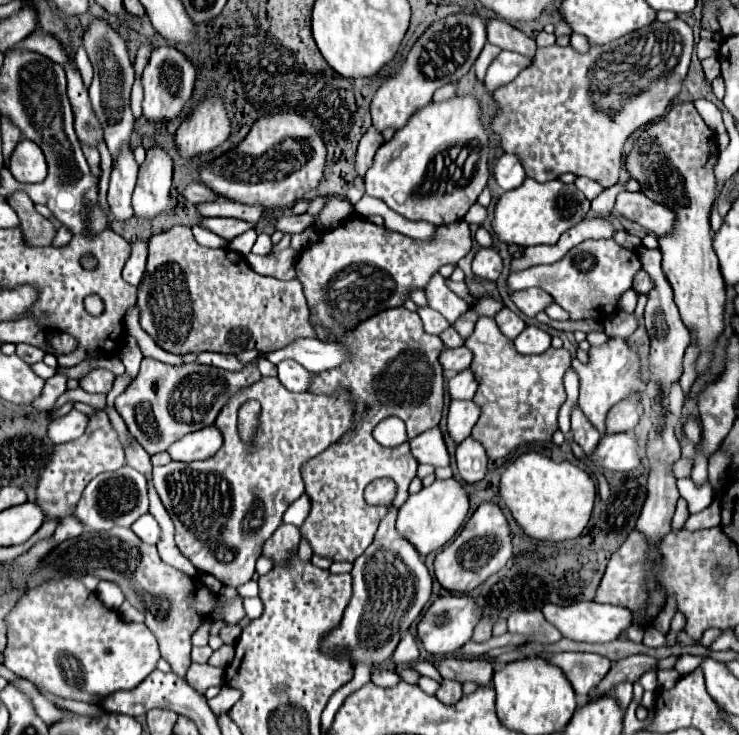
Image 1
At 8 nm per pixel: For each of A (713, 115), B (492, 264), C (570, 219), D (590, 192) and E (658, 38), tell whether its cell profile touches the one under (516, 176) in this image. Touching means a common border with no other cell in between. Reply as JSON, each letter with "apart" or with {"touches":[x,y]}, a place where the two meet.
{"A":"apart","B":"apart","C":{"touches":[515,188]},"D":"apart","E":{"touches":[519,159]}}

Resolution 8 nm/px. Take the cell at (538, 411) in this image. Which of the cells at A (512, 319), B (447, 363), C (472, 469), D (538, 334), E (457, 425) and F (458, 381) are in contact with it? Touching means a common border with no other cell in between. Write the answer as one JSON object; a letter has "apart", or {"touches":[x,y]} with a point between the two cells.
{"A":{"touches":[501,330]},"B":{"touches":[471,353]},"C":{"touches":[482,445]},"D":{"touches":[528,354]},"E":{"touches":[479,414]},"F":{"touches":[476,380]}}

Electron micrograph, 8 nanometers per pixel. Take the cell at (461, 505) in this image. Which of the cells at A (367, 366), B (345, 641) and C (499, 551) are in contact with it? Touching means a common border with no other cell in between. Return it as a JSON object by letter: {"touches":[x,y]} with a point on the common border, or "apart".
{"A":{"touches":[404,501]},"B":{"touches":[405,538]},"C":{"touches":[444,546]}}

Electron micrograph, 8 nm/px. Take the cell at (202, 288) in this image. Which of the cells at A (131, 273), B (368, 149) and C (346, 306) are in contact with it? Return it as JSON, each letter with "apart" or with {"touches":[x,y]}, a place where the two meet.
{"A":{"touches":[146,264]},"B":"apart","C":{"touches":[305,301]}}

